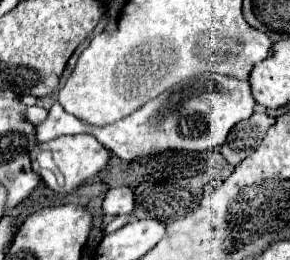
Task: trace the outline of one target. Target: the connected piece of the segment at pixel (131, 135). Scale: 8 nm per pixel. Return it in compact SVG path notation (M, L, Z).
M206 73L202 77L184 79L172 89L164 91L160 97L144 105L142 109L130 113L118 123L106 125L104 129L92 129L80 123L74 115L66 113L62 105L56 101L40 125L36 125L36 139L48 141L60 135L74 133L92 133L98 141L102 141L114 155L124 161L132 161L142 155L156 155L168 149L182 151L208 151L220 147L226 141L228 131L238 123L248 119L254 113L254 97L250 93L248 81L236 81L230 77L220 77L216 73Z

